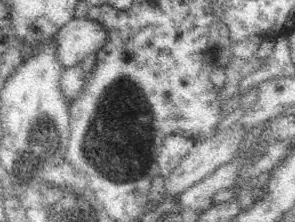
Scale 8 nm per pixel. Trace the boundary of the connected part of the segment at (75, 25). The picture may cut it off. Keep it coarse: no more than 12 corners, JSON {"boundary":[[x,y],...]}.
{"boundary":[[74,16],[57,32],[58,61],[70,68],[96,56],[106,29]]}

